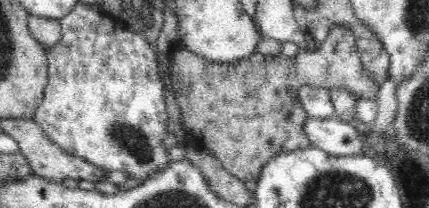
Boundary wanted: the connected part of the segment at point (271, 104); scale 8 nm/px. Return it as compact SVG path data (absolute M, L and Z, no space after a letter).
M334 27L324 42L315 51L299 51L294 56L263 55L251 53L249 57L234 62L212 62L201 55L189 52L187 48L179 47L170 60L170 80L174 97L180 105L181 124L189 131L191 139L201 148L209 150L231 175L241 181L259 179L263 165L277 155L311 146L305 123L307 112L299 102L299 87L315 85L323 88L333 88L340 85L349 90L355 99L376 99L380 86L363 69L356 50L355 36L347 28Z

